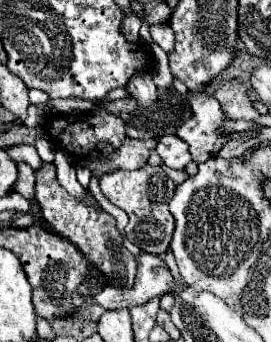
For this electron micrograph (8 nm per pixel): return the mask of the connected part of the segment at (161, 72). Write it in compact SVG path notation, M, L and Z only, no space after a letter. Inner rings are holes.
M156 46L156 48L150 48L150 50L152 50L154 58L158 60L158 66L156 66L154 74L152 74L152 80L154 80L156 88L160 88L160 90L166 92L166 90L172 88L172 82L174 82L174 76L172 76L172 72L168 70L168 58L166 58L166 52L160 52L158 46Z

